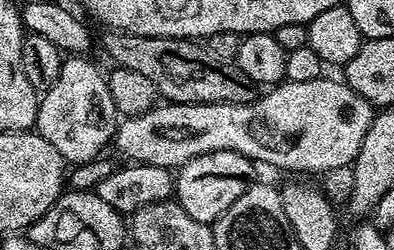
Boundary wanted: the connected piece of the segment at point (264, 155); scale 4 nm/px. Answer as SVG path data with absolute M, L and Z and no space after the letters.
M320 78L313 82L293 82L292 80L287 80L282 84L274 85L270 90L264 91L267 92L264 96L263 93L256 95L255 99L248 104L172 104L170 102L159 102L145 114L128 116L124 119L115 132L113 148L116 148L124 156L124 161L148 164L149 166L161 166L162 168L172 170L177 170L185 162L189 162L201 154L209 154L217 150L229 150L230 152L239 152L260 165L272 164L275 168L288 168L291 172L319 172L318 174L337 172L354 165L357 154L361 150L361 142L365 142L365 134L375 120L376 109L365 98L361 98L361 94L354 92L342 79L327 79Z

